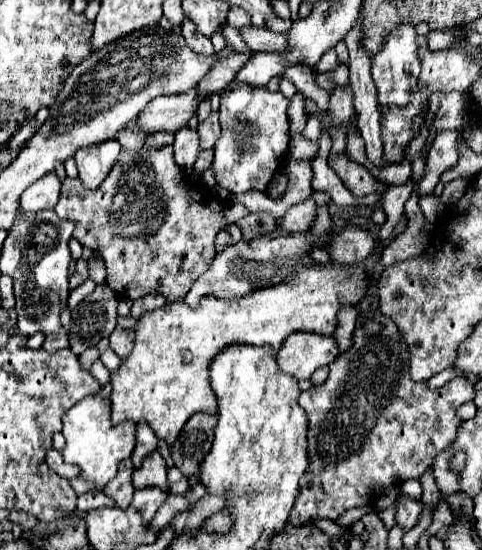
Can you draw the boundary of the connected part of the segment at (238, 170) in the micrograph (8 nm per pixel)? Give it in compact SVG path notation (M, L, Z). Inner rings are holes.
M229 87L221 95L221 137L215 143L215 161L213 161L213 175L217 185L227 189L229 193L245 193L245 191L265 191L281 157L289 153L289 125L287 125L287 105L289 99L281 93L271 93L265 87L253 91L251 87ZM239 125L251 125L251 141L237 133Z

